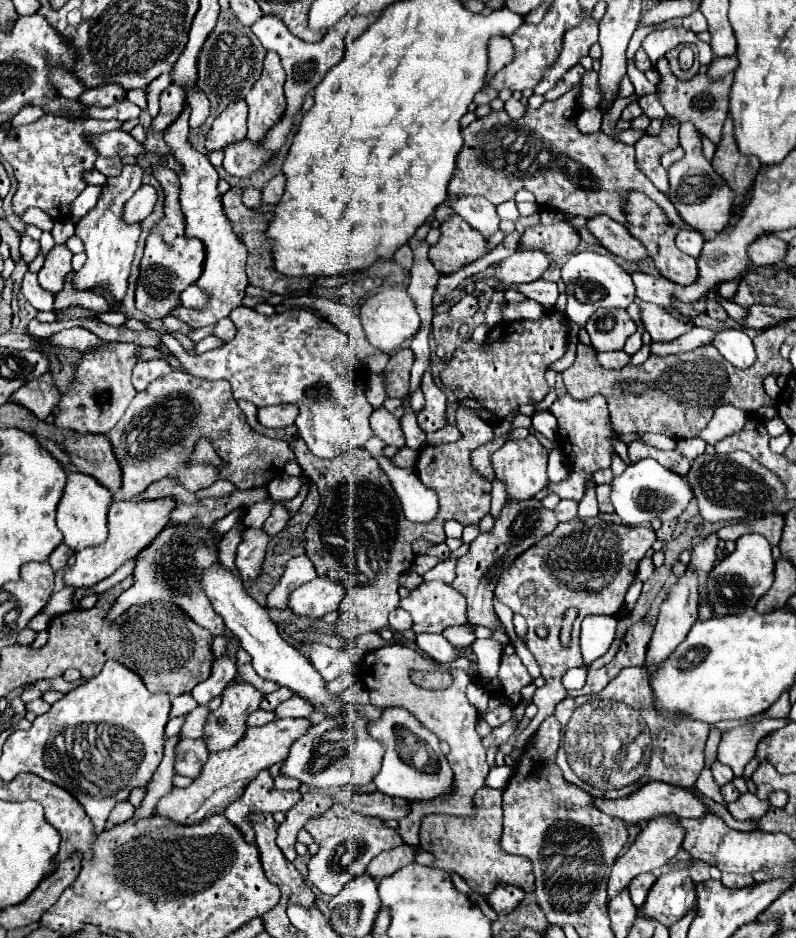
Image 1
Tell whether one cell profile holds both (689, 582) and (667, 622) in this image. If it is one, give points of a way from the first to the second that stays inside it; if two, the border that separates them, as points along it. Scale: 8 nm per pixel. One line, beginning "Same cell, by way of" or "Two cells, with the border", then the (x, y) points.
Same cell, by way of (678, 601)

